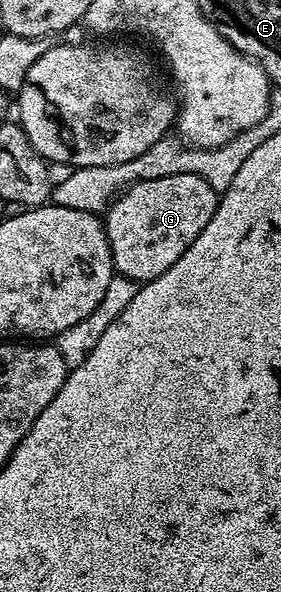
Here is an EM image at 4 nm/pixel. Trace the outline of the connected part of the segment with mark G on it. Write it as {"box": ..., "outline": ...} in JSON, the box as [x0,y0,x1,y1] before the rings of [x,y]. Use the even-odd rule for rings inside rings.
{"box":[104,174,220,282],"outline":[[[196,174],[141,180],[119,192],[104,212],[115,273],[139,282],[160,278],[200,238],[200,230],[212,222],[219,199],[220,193]]]}

